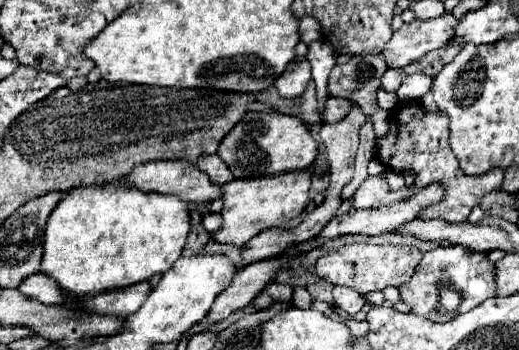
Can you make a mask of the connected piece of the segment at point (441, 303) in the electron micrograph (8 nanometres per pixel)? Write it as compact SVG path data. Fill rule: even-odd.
M438 246L422 256L410 282L400 288L400 296L402 302L410 306L412 314L424 316L432 322L448 322L494 296L494 264L488 262L486 254L470 252L462 246ZM450 292L452 298L446 296Z

